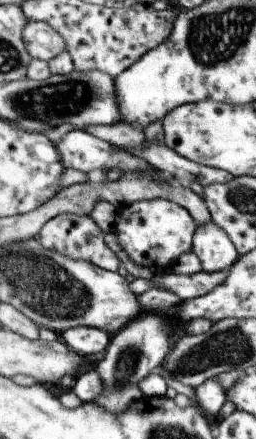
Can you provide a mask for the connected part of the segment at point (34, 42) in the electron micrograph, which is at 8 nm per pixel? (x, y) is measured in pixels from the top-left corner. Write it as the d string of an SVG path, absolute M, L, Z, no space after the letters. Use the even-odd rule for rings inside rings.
M30 21L22 29L22 41L32 58L50 61L62 51L66 51L66 39L43 21Z

